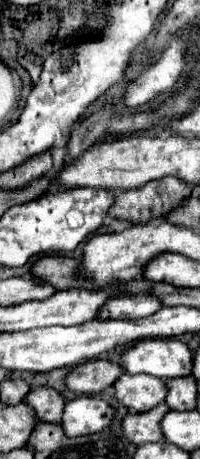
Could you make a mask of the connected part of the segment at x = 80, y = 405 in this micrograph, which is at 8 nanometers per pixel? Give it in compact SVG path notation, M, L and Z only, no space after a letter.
M78 396L64 404L60 424L66 436L86 436L102 432L112 418L114 410L100 396Z

